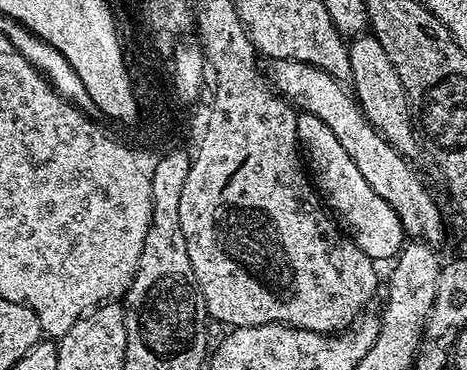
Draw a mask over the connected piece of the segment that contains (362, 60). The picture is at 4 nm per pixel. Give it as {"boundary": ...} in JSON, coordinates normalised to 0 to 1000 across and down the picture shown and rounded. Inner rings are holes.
{"boundary":[[[797,97],[767,100],[745,116],[752,162],[752,238],[764,281],[784,324],[807,349],[831,386],[869,427],[882,427],[893,411],[897,368],[878,314],[869,251],[846,197],[837,162],[829,162],[829,141],[820,141],[820,119]]]}

